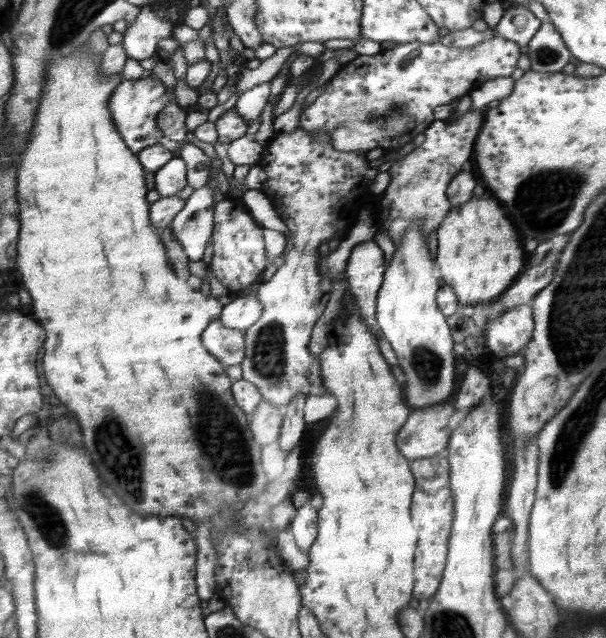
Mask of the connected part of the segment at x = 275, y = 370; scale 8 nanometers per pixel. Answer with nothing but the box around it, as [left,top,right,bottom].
[241,127,379,410]

